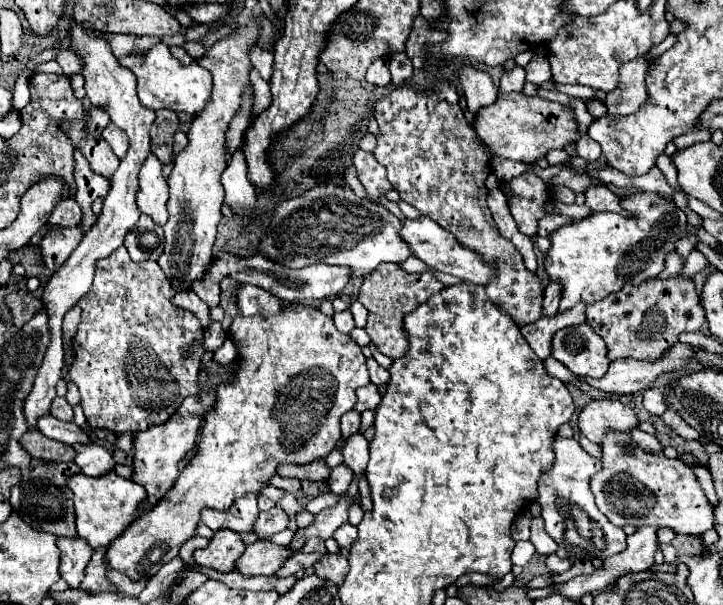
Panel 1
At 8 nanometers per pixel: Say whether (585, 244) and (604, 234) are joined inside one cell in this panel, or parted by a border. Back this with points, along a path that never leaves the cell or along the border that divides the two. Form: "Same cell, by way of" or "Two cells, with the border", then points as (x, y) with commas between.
Same cell, by way of (595, 241)

